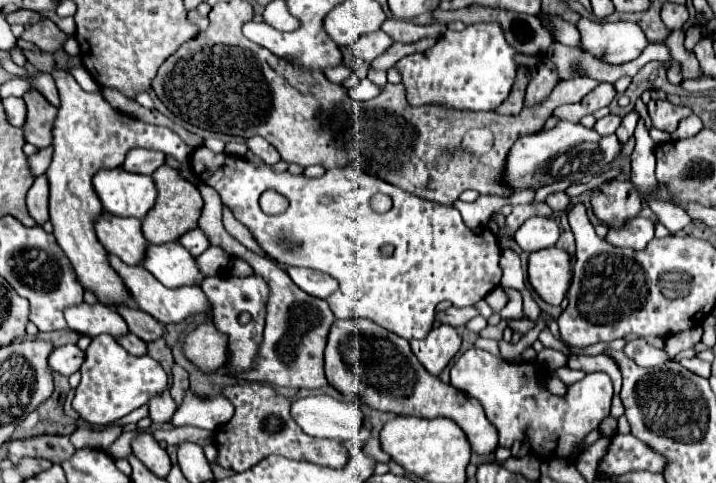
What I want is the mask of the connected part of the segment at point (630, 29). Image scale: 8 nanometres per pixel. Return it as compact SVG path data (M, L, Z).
M581 18L577 30L581 34L579 50L607 64L631 62L649 44L635 22L597 22Z

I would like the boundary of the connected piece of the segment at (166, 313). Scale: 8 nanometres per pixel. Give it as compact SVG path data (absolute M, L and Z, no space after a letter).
M109 254L109 264L113 266L113 270L119 274L119 278L123 280L125 288L129 290L131 298L133 298L133 304L151 314L153 318L157 318L159 322L163 324L169 324L169 322L181 322L187 314L209 314L211 306L209 306L209 300L205 298L203 290L199 286L181 286L181 288L165 288L159 280L155 280L145 268L141 266L129 266L125 262L121 262L117 256Z

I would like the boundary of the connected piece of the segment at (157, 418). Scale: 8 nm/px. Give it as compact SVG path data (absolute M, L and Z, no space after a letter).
M169 390L161 392L161 396L153 396L153 400L149 400L147 406L149 406L149 416L153 418L153 424L167 422L173 416L173 412L177 410L177 404L169 396Z

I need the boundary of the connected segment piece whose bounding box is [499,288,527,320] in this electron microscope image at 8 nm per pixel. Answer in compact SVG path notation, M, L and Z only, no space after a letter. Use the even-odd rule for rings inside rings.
M505 290L509 296L509 304L499 312L501 318L505 320L523 320L527 318L527 314L523 312L523 302L521 302L521 294L517 290Z

